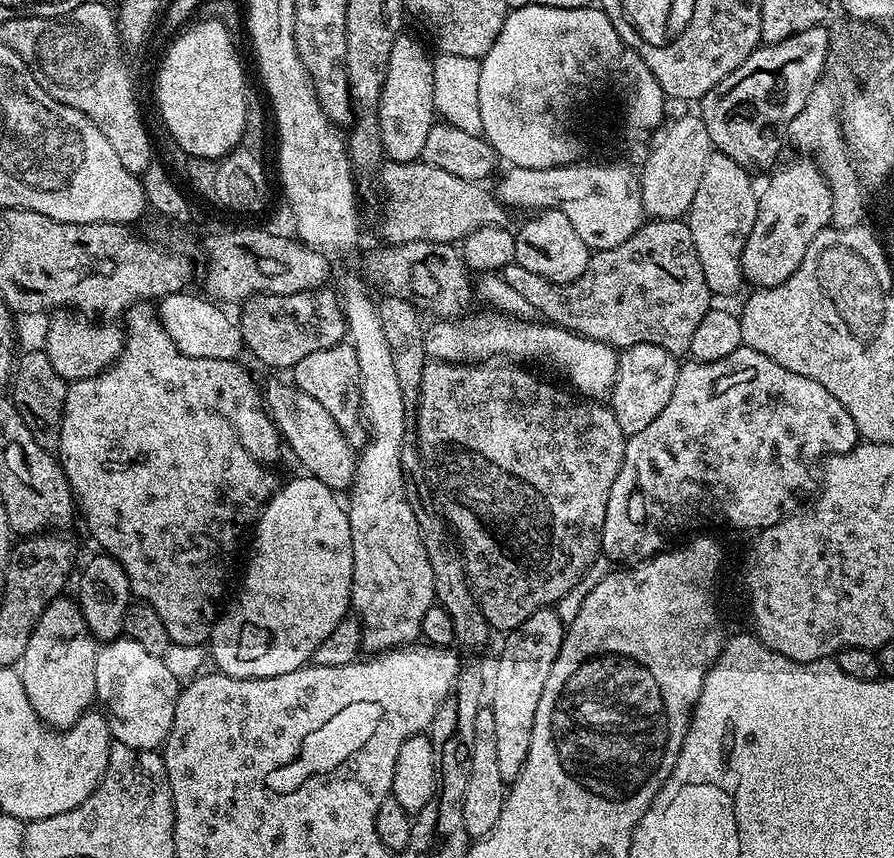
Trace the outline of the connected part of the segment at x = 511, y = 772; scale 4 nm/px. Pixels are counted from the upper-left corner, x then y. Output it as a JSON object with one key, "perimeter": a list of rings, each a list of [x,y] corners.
{"perimeter":[[[555,607],[543,608],[522,626],[503,637],[504,645],[500,648],[500,657],[496,660],[496,673],[490,676],[490,707],[494,714],[494,730],[496,732],[496,749],[498,749],[498,771],[506,782],[518,778],[522,766],[526,762],[526,754],[530,754],[530,730],[534,730],[534,713],[538,710],[538,701],[542,699],[542,690],[546,686],[546,677],[550,675],[550,666],[554,666],[554,658],[558,658],[558,650],[562,650],[562,642],[566,625],[560,621]]]}

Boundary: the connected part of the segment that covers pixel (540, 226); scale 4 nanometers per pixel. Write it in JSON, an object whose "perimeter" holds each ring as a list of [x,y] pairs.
{"perimeter":[[[546,208],[529,216],[532,217],[514,232],[515,263],[526,266],[526,270],[532,271],[533,274],[542,274],[542,278],[550,278],[550,282],[574,282],[574,278],[578,278],[578,274],[586,270],[590,250],[586,242],[582,242],[578,230],[574,230],[570,218],[566,218],[560,208]]]}

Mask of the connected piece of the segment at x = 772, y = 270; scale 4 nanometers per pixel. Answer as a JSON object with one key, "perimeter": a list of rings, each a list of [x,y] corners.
{"perimeter":[[[800,159],[804,160],[773,171],[767,177],[768,185],[759,189],[754,230],[746,238],[740,263],[744,280],[752,283],[753,289],[773,288],[786,282],[798,270],[802,258],[806,258],[810,242],[814,242],[823,228],[829,227],[832,219],[832,191],[826,178],[811,159]]]}

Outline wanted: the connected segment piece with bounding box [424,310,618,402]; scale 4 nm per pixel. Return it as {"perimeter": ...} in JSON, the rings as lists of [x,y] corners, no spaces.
{"perimeter":[[[497,310],[491,311],[489,315],[490,318],[484,322],[472,324],[466,323],[462,318],[437,319],[436,325],[433,328],[431,325],[424,334],[424,349],[428,360],[447,360],[450,364],[459,364],[488,362],[496,357],[507,358],[524,366],[537,364],[538,367],[549,368],[562,379],[569,380],[573,384],[571,387],[581,397],[597,402],[611,397],[616,381],[617,349],[536,318],[517,319],[514,315],[505,315]]]}

